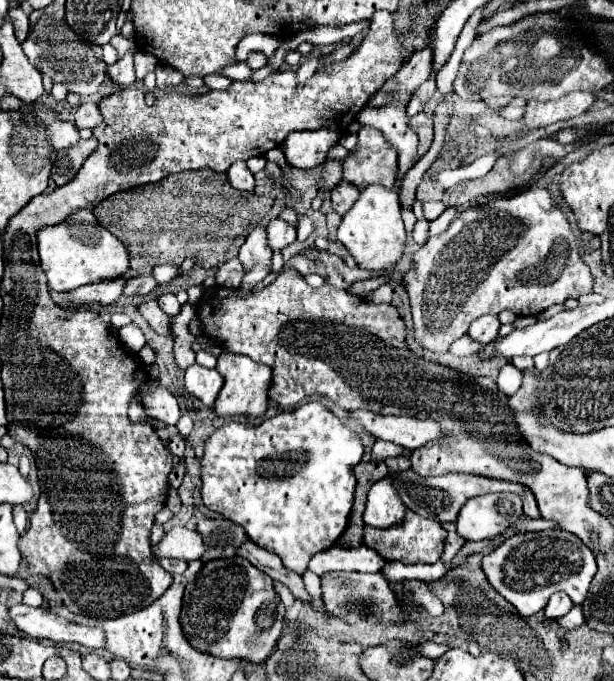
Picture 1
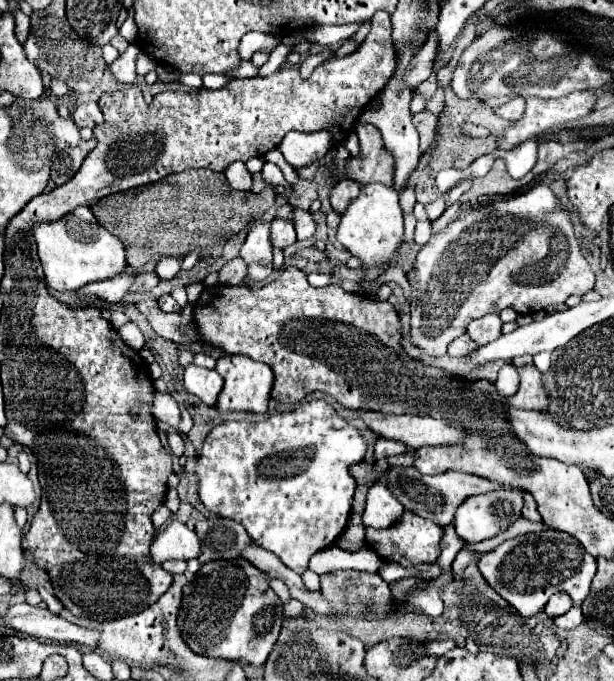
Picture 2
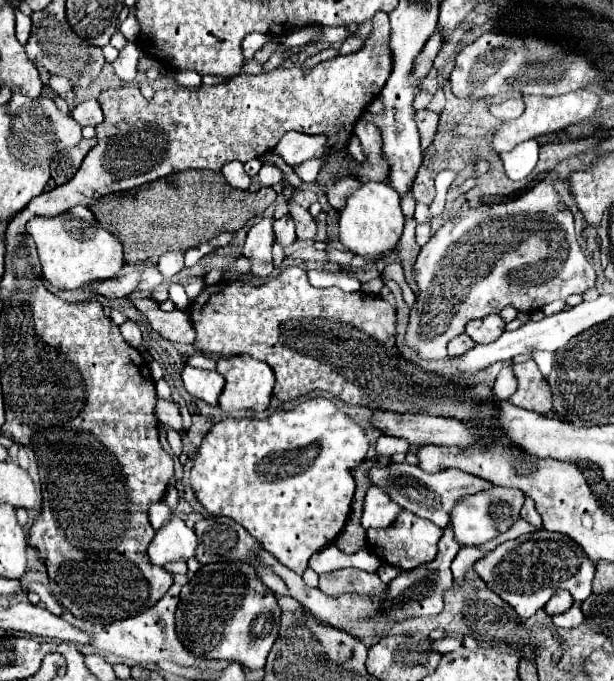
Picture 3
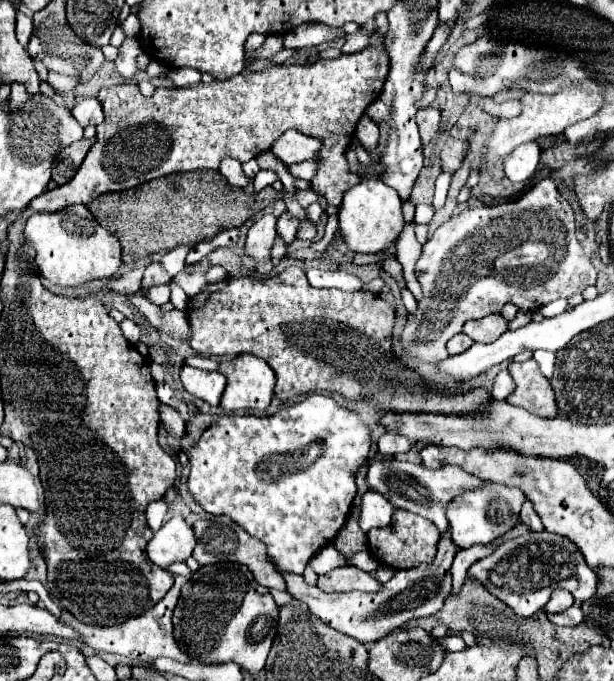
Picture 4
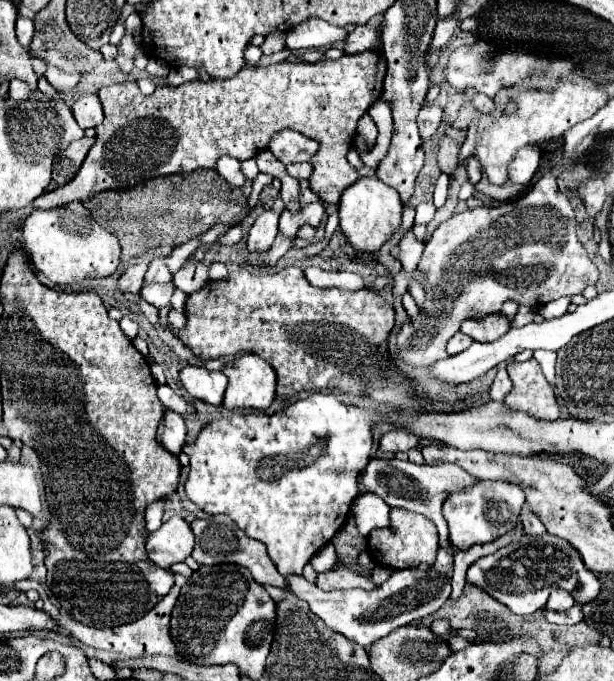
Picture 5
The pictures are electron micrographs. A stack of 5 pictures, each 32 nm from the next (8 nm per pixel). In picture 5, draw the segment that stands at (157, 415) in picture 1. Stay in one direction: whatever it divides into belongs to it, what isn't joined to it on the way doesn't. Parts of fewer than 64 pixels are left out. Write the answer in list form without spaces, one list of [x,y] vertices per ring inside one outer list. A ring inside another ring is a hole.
[[[166,410],[163,418],[164,434],[162,444],[168,452],[178,456],[182,453],[184,440],[186,440],[187,428],[184,418],[172,410]]]

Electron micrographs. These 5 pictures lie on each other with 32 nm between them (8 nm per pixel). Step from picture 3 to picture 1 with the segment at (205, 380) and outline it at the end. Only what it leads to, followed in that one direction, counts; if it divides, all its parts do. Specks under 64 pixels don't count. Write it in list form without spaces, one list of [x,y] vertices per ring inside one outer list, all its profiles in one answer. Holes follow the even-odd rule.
[[[192,364],[186,370],[186,378],[184,378],[186,392],[200,398],[202,404],[206,404],[210,408],[214,406],[218,392],[222,390],[222,384],[224,384],[224,378],[216,370],[208,370],[198,364]]]

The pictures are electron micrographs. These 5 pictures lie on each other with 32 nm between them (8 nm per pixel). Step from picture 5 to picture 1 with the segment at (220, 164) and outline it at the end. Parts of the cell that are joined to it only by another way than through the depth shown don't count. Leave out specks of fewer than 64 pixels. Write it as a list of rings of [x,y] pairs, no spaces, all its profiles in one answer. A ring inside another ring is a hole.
[[[234,162],[228,168],[228,180],[232,184],[232,188],[236,190],[244,190],[244,192],[252,192],[254,188],[254,176],[252,172],[246,168],[246,162]]]

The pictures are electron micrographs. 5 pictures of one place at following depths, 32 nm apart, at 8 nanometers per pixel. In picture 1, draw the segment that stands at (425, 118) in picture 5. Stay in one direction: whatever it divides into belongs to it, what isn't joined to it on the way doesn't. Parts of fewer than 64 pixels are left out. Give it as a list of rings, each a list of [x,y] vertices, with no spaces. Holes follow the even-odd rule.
[[[420,112],[420,114],[412,116],[410,120],[412,120],[412,128],[416,130],[416,134],[420,138],[420,144],[418,144],[418,158],[420,158],[426,154],[426,150],[432,144],[432,138],[434,138],[434,114]]]

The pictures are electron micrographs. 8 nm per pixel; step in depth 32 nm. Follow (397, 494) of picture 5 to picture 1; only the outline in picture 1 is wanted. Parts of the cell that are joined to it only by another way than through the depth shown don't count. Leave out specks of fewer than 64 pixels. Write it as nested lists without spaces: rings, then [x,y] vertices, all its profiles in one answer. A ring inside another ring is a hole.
[[[412,468],[408,470],[398,470],[390,474],[392,484],[400,496],[400,500],[404,502],[404,506],[412,512],[418,512],[424,518],[432,518],[440,524],[444,522],[452,522],[456,520],[456,512],[464,506],[466,500],[470,500],[472,496],[480,496],[480,494],[488,494],[488,492],[516,492],[520,494],[523,501],[523,513],[532,520],[540,518],[540,512],[536,508],[536,500],[532,496],[532,492],[528,488],[524,488],[522,484],[508,484],[508,482],[500,482],[500,480],[492,480],[492,478],[484,478],[484,476],[472,476],[472,474],[444,474],[444,476],[420,476],[416,472],[412,472]]]

